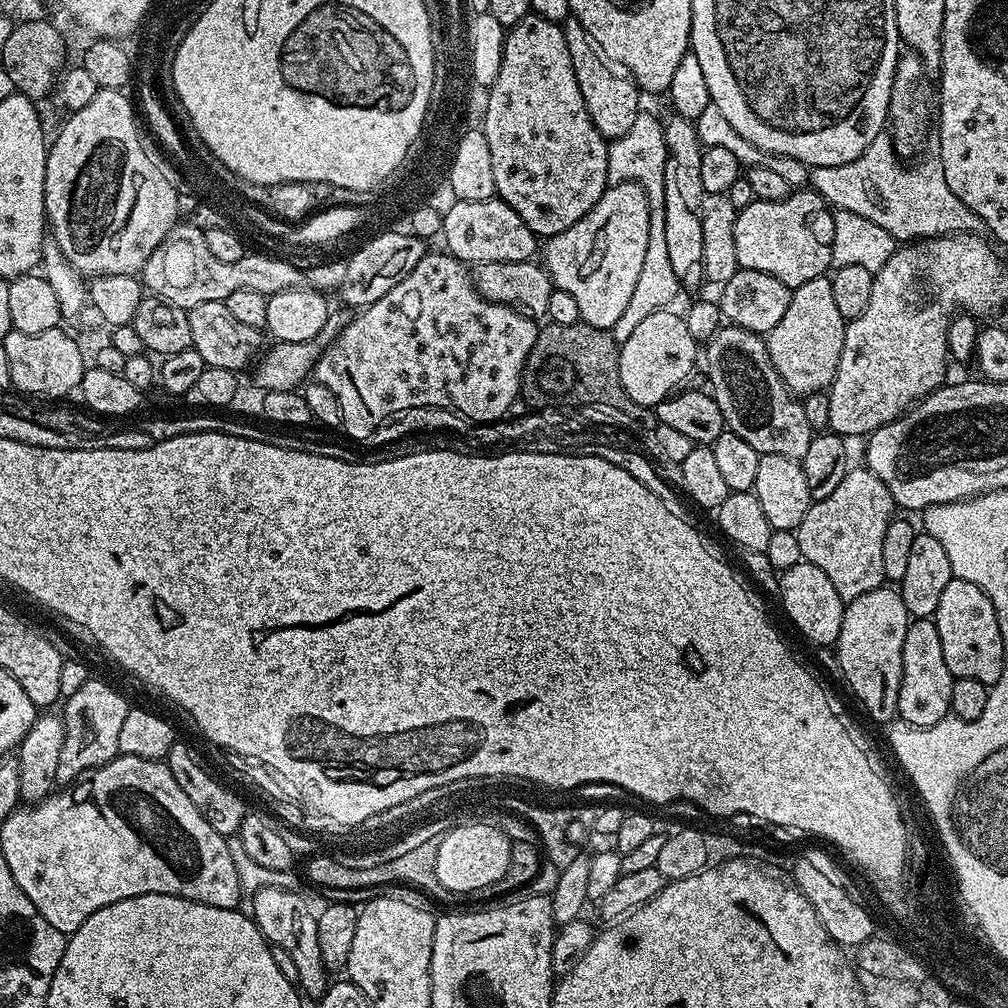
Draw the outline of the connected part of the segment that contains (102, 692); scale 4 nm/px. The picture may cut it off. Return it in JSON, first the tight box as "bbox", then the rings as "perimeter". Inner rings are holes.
{"bbox":[57,678,130,786],"perimeter":[[[90,678],[72,696],[63,701],[64,741],[62,754],[58,757],[57,781],[68,786],[77,778],[93,768],[101,768],[115,756],[121,755],[118,750],[118,733],[122,730],[122,718],[126,718],[130,704],[116,688],[111,688],[104,680]]]}

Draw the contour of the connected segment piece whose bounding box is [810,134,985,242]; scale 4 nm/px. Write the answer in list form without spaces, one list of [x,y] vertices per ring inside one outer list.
[[[881,134],[866,146],[866,150],[854,162],[846,162],[842,166],[822,166],[811,169],[810,184],[823,200],[835,209],[850,210],[850,214],[860,214],[862,218],[870,218],[877,226],[882,226],[898,242],[916,242],[921,238],[933,236],[953,236],[959,232],[975,232],[977,234],[985,231],[982,218],[950,190],[946,183],[946,174],[942,170],[942,162],[939,155],[932,154],[909,168],[904,168],[905,161],[897,155],[896,145],[888,134]]]

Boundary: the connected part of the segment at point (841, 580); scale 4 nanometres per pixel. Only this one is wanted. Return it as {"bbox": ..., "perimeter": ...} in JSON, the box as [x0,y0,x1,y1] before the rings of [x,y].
{"bbox":[794,466,897,602],"perimeter":[[[867,466],[849,467],[842,482],[839,483],[825,500],[817,500],[806,510],[806,518],[794,530],[798,538],[798,546],[802,546],[802,554],[807,563],[818,566],[826,578],[834,585],[834,590],[846,602],[854,598],[862,598],[862,594],[870,594],[870,590],[881,587],[885,583],[882,570],[882,537],[886,535],[886,526],[894,519],[897,511],[890,490]]]}

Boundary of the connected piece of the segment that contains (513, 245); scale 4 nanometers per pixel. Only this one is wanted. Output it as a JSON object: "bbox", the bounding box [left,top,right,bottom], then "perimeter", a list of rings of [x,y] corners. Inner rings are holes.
{"bbox":[443,198,538,266],"perimeter":[[[499,198],[458,201],[443,215],[443,238],[443,247],[469,266],[486,262],[522,262],[533,259],[538,252],[538,237]]]}

